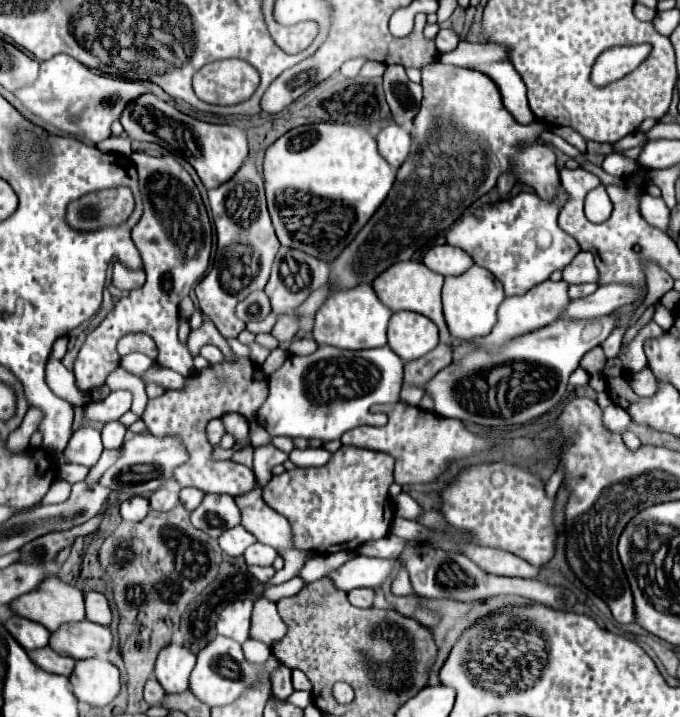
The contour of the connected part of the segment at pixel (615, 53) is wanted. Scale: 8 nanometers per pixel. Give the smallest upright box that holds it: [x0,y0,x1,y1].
[591,45,651,87]

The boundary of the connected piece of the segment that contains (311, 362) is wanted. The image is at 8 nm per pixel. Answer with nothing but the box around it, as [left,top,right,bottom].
[257,345,403,443]

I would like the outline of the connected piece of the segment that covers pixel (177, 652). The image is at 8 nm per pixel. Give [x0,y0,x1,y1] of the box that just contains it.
[155,643,195,693]

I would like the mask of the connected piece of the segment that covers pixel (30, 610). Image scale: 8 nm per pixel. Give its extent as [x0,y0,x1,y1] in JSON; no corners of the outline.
[11,577,85,631]

